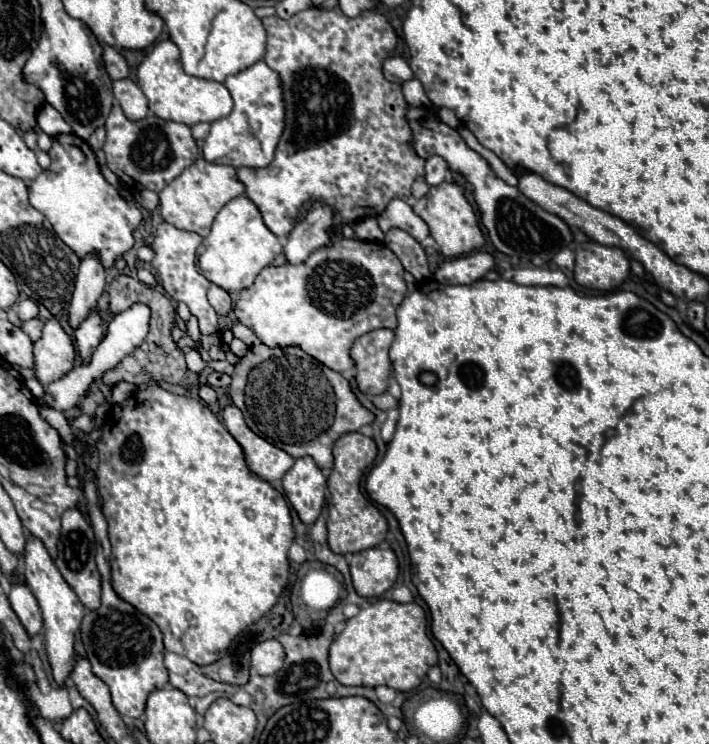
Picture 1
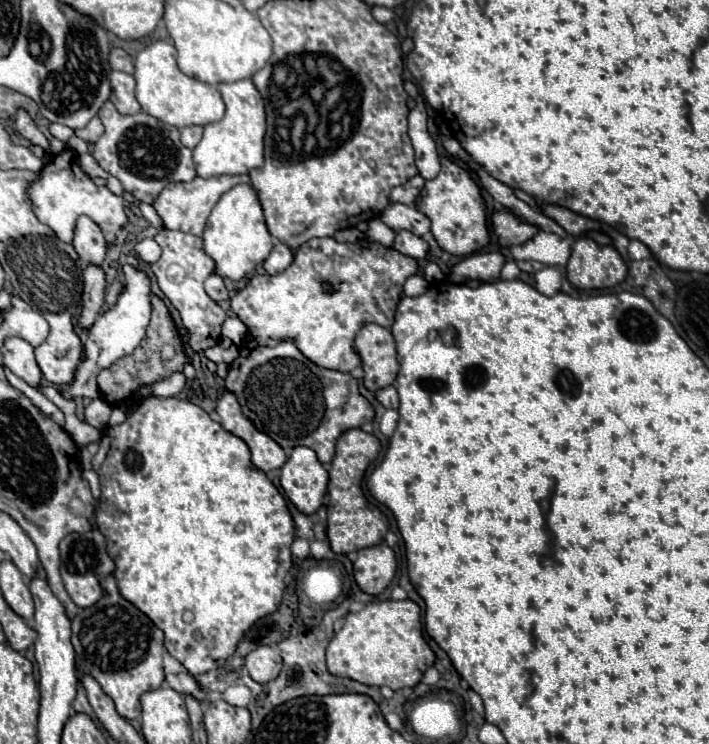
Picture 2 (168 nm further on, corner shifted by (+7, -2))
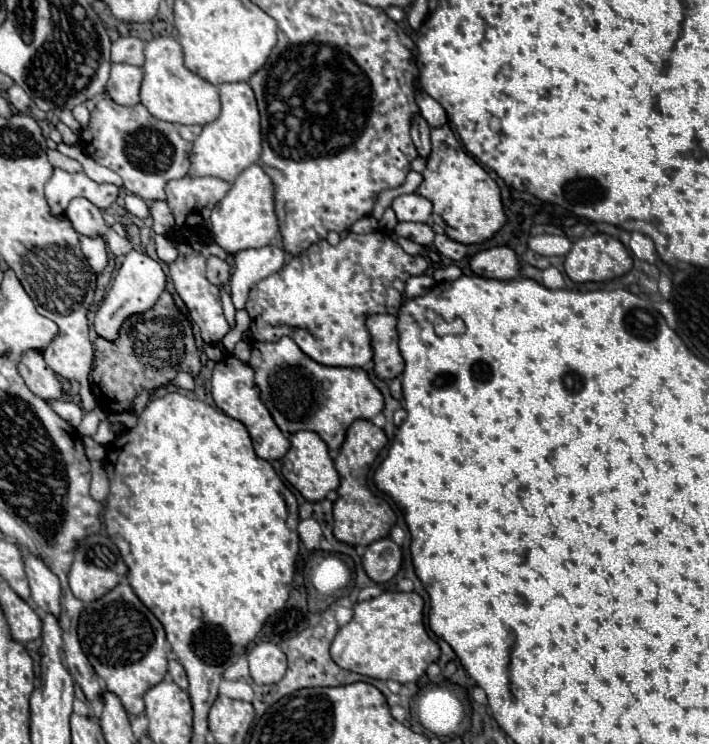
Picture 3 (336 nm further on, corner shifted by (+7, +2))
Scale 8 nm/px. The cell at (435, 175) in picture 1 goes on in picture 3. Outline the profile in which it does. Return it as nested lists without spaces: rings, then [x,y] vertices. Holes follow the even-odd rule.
[[[415,117],[413,119],[413,127],[411,127],[411,139],[419,151],[421,157],[429,157],[431,153],[431,141],[429,141],[429,125],[423,117]]]

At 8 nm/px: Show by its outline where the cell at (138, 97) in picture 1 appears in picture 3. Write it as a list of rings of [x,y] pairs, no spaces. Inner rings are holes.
[[[115,63],[111,67],[107,93],[119,105],[137,105],[141,81],[143,81],[141,67],[133,67],[127,63]]]

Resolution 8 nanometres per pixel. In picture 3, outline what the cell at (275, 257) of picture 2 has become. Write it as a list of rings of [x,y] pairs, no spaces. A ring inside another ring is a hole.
[[[267,245],[261,249],[237,251],[233,253],[233,261],[235,271],[231,277],[231,297],[235,309],[245,309],[251,287],[257,281],[277,273],[283,267],[285,253],[275,245]]]

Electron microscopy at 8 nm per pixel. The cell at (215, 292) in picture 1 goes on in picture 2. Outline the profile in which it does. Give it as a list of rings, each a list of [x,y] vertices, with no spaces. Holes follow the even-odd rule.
[[[211,275],[207,281],[205,281],[205,293],[215,301],[215,303],[221,303],[225,299],[229,299],[229,291],[223,283],[223,279],[219,275]]]

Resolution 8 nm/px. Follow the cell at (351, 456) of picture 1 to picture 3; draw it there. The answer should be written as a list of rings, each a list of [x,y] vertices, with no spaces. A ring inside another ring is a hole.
[[[357,419],[345,437],[345,443],[339,451],[339,455],[335,457],[335,469],[341,477],[341,485],[337,489],[337,501],[333,505],[333,533],[339,541],[349,543],[349,545],[369,545],[377,539],[383,539],[389,535],[391,527],[395,525],[395,511],[391,509],[391,505],[383,499],[377,497],[367,483],[367,475],[369,469],[375,461],[375,457],[379,455],[379,451],[385,447],[387,437],[383,433],[383,429],[379,429],[377,425],[373,425],[371,421],[365,419]]]

